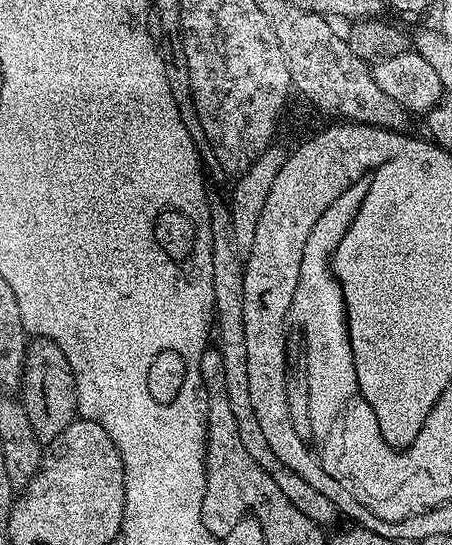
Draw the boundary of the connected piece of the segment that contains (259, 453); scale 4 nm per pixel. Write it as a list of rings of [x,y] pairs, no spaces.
[[[225,200],[210,201],[210,230],[212,231],[212,291],[214,292],[214,323],[213,332],[216,334],[216,348],[220,359],[224,363],[224,387],[228,395],[228,407],[232,419],[236,423],[236,431],[240,431],[240,443],[244,443],[244,451],[256,459],[284,496],[301,511],[308,515],[320,527],[327,527],[334,520],[339,520],[338,508],[328,499],[328,495],[316,491],[313,480],[302,479],[292,471],[287,464],[283,464],[275,452],[268,447],[264,439],[259,420],[256,419],[255,409],[252,408],[251,396],[256,391],[252,378],[248,375],[248,347],[244,339],[244,258],[237,254],[236,235],[234,234],[233,219],[229,204]]]

